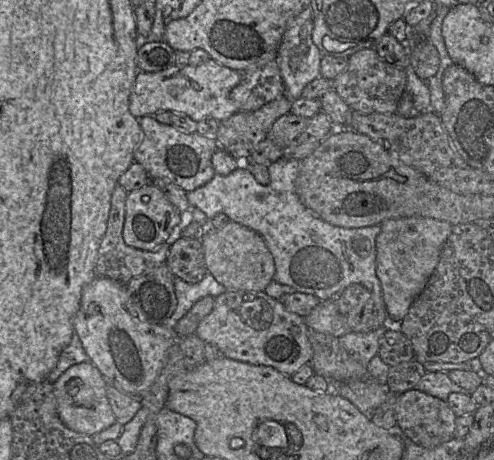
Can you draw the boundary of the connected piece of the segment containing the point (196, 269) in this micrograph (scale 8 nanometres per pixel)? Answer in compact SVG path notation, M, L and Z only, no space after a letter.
M180 235L171 243L165 263L175 277L189 284L200 282L208 272L201 240Z

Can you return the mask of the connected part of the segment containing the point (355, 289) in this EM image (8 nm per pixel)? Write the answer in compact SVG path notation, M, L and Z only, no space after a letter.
M351 284L335 297L338 309L347 320L349 332L367 333L383 326L389 317L382 297L373 297L372 293L362 284Z

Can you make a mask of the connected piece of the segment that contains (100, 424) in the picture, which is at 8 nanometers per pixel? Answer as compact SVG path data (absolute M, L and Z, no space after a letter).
M92 363L72 365L52 385L58 416L69 430L92 437L116 423L107 398L107 380Z

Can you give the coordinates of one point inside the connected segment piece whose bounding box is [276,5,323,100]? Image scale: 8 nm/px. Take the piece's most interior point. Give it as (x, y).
(298, 58)

